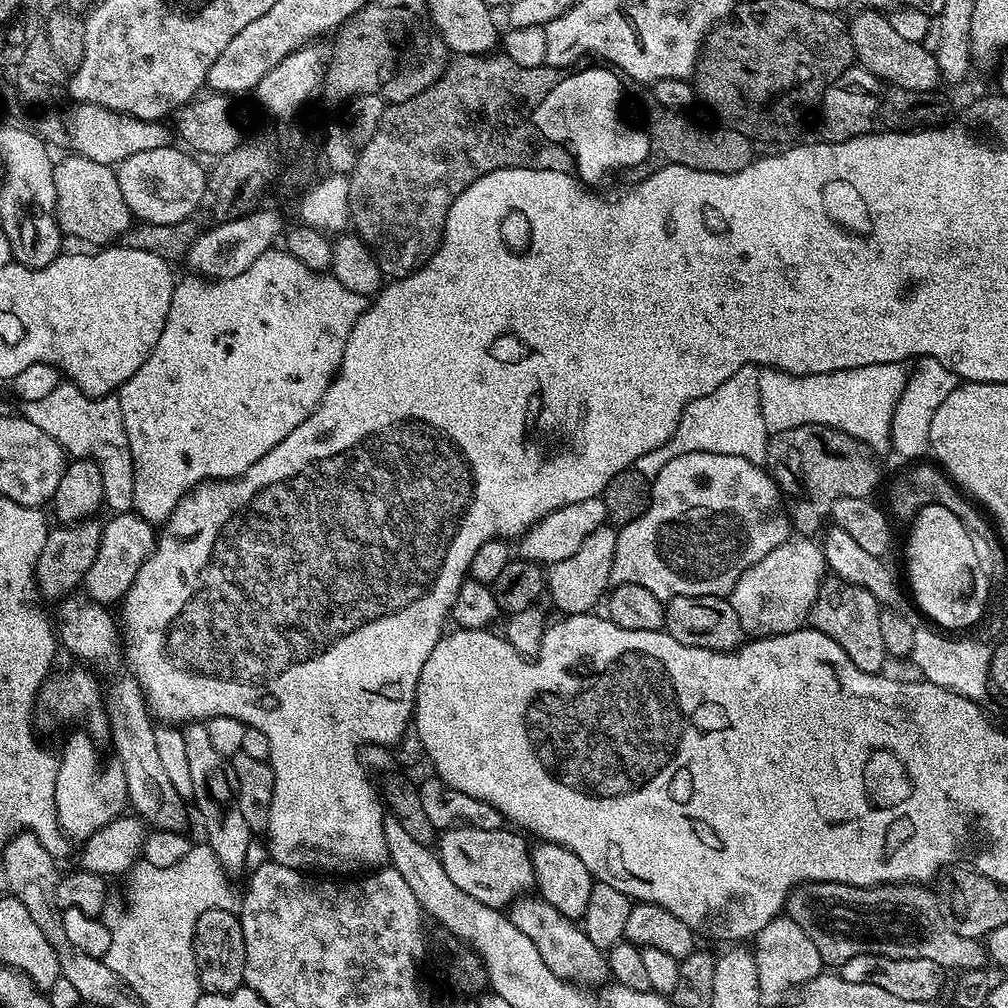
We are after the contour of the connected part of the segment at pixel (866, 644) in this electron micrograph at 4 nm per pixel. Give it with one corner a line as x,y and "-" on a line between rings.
829,575
820,584
818,598
814,598
808,619
811,627
826,634
826,638
834,638
834,642
846,650
850,662
854,662
858,670
880,674
885,671
884,660
889,659
886,642
882,642
881,611
882,605
874,598
874,594
870,594
870,590

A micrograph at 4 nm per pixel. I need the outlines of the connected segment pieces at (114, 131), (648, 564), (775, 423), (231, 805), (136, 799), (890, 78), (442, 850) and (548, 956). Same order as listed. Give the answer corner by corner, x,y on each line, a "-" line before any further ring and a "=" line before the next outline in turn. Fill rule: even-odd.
79,102
73,103
71,105
73,108
69,110
69,112
48,112
44,117
41,118
40,121
34,125
35,131
38,133
41,140
44,141
45,144
51,146
53,149
56,148
64,148
60,150
67,150
72,154
79,154
85,156
86,158
90,158
90,162
102,162
103,164
107,164
109,166
119,166
121,162
124,161
128,156
133,156
134,154
138,154
139,152
148,152
152,148
163,148
165,145
169,143
168,140
168,132
170,136
170,128
167,123
158,121
158,120
139,120
138,118
134,118
133,116
128,116
124,112
112,112
108,108
103,108
102,106
98,106
97,104
82,104
=
700,452
700,500
684,496
684,502
676,500
672,506
656,508
654,514
644,512
634,522
623,525
616,533
610,578
613,585
646,586
650,594
665,602
675,596
724,596
731,593
746,569
762,562
770,550
778,550
793,532
778,486
761,465
730,454
=
901,362
858,366
813,376
791,376
779,368
764,366
760,368
758,378
762,418
769,433
790,430
794,426
821,424
845,432
873,453
887,453
892,443
890,426
894,406
898,406
898,398
902,398
902,390
906,390
909,371
909,365
=
189,722
183,725
186,738
186,758
190,761
190,774
194,781
194,808
200,811
200,820
204,823
203,839
214,850
218,862
229,874
240,872
248,860
248,851
252,848
254,833
246,826
242,818
240,803
236,801
238,778
232,769
232,761
223,756
210,742
205,725
200,722
=
125,672
118,673
109,682
108,688
106,684
103,689
102,712
108,715
108,732
112,735
112,748
117,756
115,759
126,778
129,805
134,809
135,815
143,818
149,825
183,833
188,824
189,805
178,794
178,790
174,790
174,785
170,783
170,778
161,765
154,743
154,717
144,701
144,692
135,675
=
860,10
848,24
848,33
852,39
852,51
859,67
865,68
870,74
874,74
876,79
885,85
901,88
907,92
931,92
941,83
938,62
933,53
927,52
920,42
906,42
906,38
898,38
898,33
894,31
891,19
878,10
=
453,826
443,829
438,836
438,855
451,881
470,897
501,910
507,909
521,894
531,893
536,883
529,841
524,841
519,831
508,831
507,827
482,830
=
528,894
517,899
511,905
510,917
513,924
534,942
539,953
542,954
543,961
557,978
573,981
581,986
600,986
605,983
604,979
606,981
609,979
607,955
590,942
590,938
577,921
566,918
558,910
554,910
554,906
540,899
539,895

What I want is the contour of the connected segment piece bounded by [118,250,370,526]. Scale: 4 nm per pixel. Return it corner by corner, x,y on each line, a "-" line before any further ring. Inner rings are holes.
270,250
262,254
249,268
242,270
242,274
237,276
225,276
215,282
209,282
204,278
184,281
181,279
172,295
170,314
166,318
166,326
154,350
148,355
146,362
142,362
138,371
118,390
122,422
125,423
134,466
131,511
153,526
162,526
168,521
178,502
197,484
213,480
235,480
243,472
250,470
250,466
254,466
254,462
258,462
262,454
274,450
274,446
278,446
278,442
282,442
286,434
290,434
298,426
302,426
302,422
306,422
309,414
320,405
320,399
324,397
340,370
346,342
350,338
350,330
354,330
358,318
368,310
369,297
354,294
354,290
346,290
342,282
338,282
330,274
321,274
302,266
302,262
298,262
298,258
294,258
286,250
276,251

